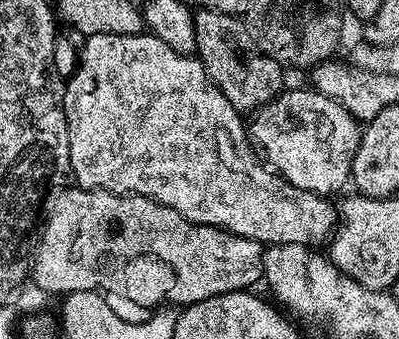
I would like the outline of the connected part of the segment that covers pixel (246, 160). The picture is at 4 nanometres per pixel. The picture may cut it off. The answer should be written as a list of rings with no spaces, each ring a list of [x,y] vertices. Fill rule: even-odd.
[[[154,34],[87,36],[84,40],[84,49],[80,54],[80,64],[76,66],[76,72],[67,80],[64,89],[64,112],[68,122],[68,148],[70,149],[68,167],[73,177],[76,178],[73,180],[90,191],[112,191],[115,195],[141,195],[147,199],[153,199],[156,203],[161,203],[163,207],[174,209],[192,223],[205,223],[265,245],[276,243],[315,245],[314,243],[320,242],[323,244],[333,234],[338,222],[338,215],[333,204],[331,207],[328,204],[331,202],[323,195],[315,195],[290,185],[285,179],[280,178],[277,172],[265,166],[261,156],[257,154],[250,142],[250,131],[245,120],[244,123],[240,120],[243,119],[241,112],[236,111],[234,105],[226,101],[222,89],[218,89],[218,85],[210,81],[199,58],[183,55],[170,49],[166,42]]]

